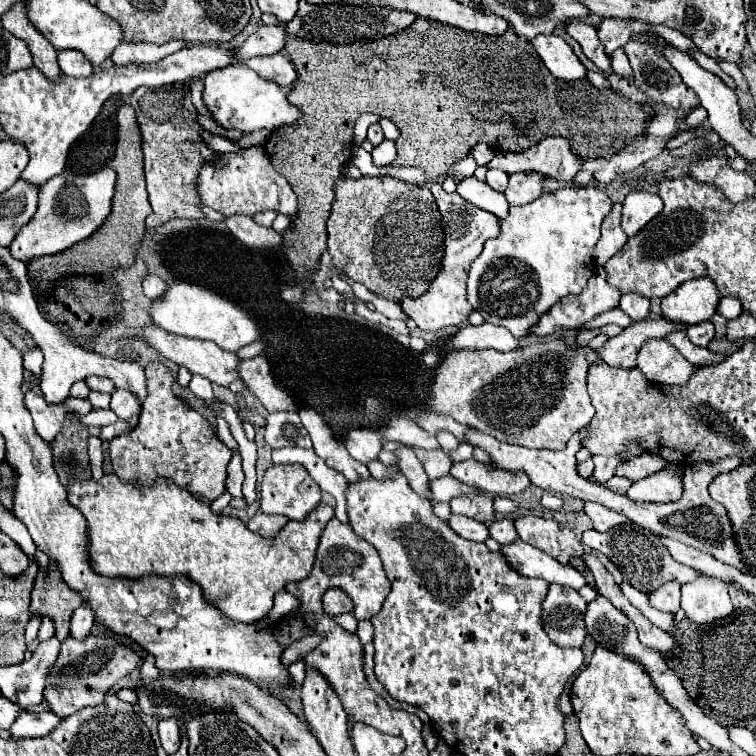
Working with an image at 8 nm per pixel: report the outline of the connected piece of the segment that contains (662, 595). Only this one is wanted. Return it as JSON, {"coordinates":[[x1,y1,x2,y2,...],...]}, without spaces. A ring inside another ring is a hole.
{"coordinates":[[669,581,665,585,661,585,659,589,649,593,649,601,655,609,659,611,677,611,679,609,679,599,681,599,681,585,675,581]]}

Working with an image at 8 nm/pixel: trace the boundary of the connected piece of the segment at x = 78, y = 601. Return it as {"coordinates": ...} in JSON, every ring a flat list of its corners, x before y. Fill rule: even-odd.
{"coordinates":[[53,571,53,573,39,573,37,575,37,581,35,581,35,589,31,593,31,611,37,611,37,613,43,613,43,615,49,615,53,621,55,621,55,637,59,641,63,642,69,635,69,619,73,615,73,611,77,607,83,605,83,599,79,593,71,591,63,579,59,577,59,571]]}

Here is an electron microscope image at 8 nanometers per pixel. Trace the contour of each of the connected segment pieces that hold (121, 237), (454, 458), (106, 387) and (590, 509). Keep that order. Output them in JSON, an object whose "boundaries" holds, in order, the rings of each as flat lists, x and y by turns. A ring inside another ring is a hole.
{"boundaries":[[[121,105,119,115,117,115,117,125,119,125,119,137,117,137,115,157,111,159,111,167,115,167,119,181,117,181,117,191,115,191,113,213,107,217,99,233,93,233,87,241,81,241,79,245,73,245,71,249,65,249,63,253,37,257,35,261,31,261,29,277,33,279,35,295,49,293,53,289,53,283,59,277,107,273,117,267,127,267,135,261,135,255,139,251,139,241,143,239,143,231,145,231,145,217,151,213,151,205,149,205,147,191,145,191,141,131,137,129,137,121,135,121,135,113,131,105]],[[461,443,455,451,451,451,451,453,449,453,449,457,451,457,451,463,467,461,467,459,471,459,471,457,473,457,473,449,471,449,467,443]],[[89,377,87,383,89,383,89,389,93,389,93,391,101,391,101,393,108,394,112,394,115,391,113,381,105,379,105,377]],[[585,501,583,511,591,517,591,521,593,521,593,529,595,529,595,531,601,531,601,533,605,533,605,531,609,531,609,529,613,529,613,527,617,527,617,525,629,523,627,517,623,517,623,515,611,511,611,509,605,509,605,507,599,505,599,503]]]}

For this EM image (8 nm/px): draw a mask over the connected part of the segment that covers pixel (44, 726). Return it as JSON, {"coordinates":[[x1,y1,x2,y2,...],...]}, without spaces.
{"coordinates":[[23,711,9,729,11,739,27,739,27,737,43,737,59,725,59,717,55,713,27,713]]}

